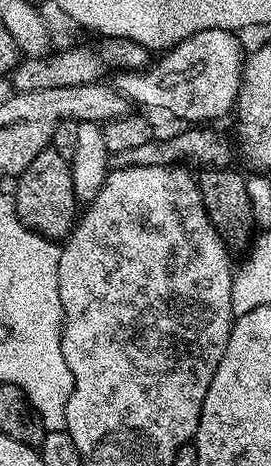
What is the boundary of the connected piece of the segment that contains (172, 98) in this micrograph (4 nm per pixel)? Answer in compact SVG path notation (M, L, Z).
M209 29L200 31L188 39L184 39L179 45L173 45L165 50L158 62L149 67L137 71L122 71L112 84L127 101L135 106L144 105L147 110L164 107L171 110L188 123L214 123L217 117L222 117L226 112L235 108L238 100L238 90L242 88L242 63L244 60L244 48L237 41L235 34L228 29Z

